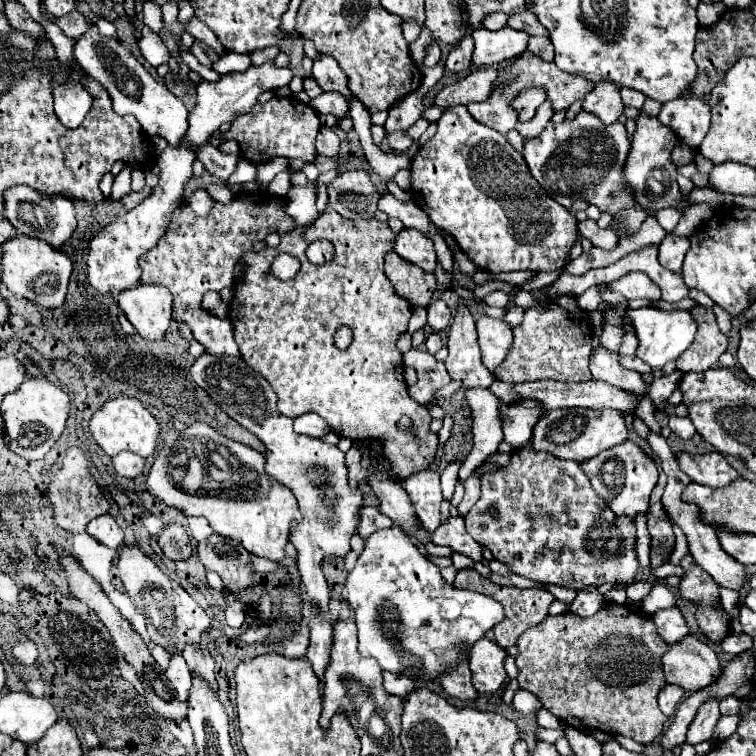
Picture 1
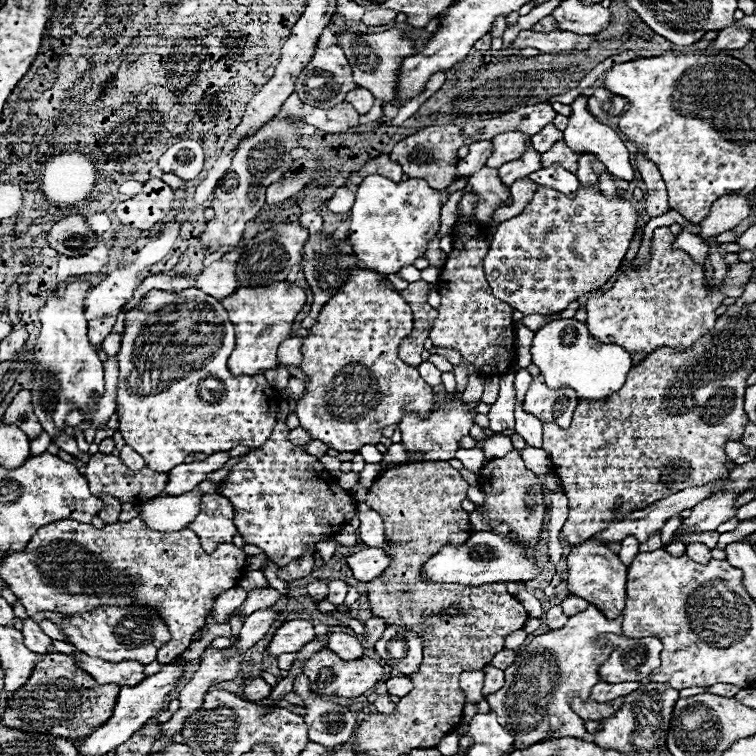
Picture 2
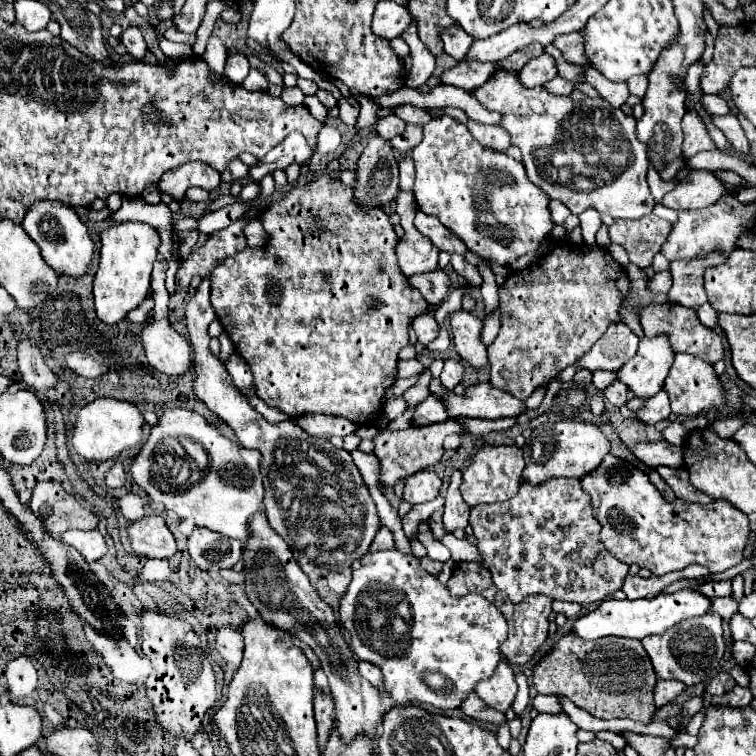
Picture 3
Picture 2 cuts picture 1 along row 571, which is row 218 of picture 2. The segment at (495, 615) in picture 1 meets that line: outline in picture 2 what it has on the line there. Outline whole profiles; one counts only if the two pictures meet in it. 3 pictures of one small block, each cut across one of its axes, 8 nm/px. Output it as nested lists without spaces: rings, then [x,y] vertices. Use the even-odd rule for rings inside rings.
[[[380,174],[366,176],[358,186],[356,202],[352,212],[352,224],[348,232],[348,242],[354,248],[358,260],[366,266],[374,268],[380,274],[396,274],[402,266],[410,266],[416,258],[424,256],[426,246],[432,238],[436,238],[440,228],[440,208],[442,208],[442,192],[430,188],[422,178],[408,178],[406,182],[392,182]]]

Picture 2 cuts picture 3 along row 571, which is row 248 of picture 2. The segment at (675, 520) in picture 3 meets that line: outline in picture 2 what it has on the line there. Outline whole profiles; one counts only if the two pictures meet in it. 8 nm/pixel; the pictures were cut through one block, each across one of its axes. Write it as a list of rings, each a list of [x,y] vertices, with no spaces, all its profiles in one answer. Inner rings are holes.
[[[668,226],[656,228],[646,264],[634,258],[628,266],[622,266],[610,290],[604,294],[596,294],[600,288],[590,292],[586,300],[586,326],[594,338],[606,344],[622,344],[628,352],[652,352],[658,348],[686,350],[714,328],[716,310],[726,298],[722,286],[730,270],[724,262],[728,252],[722,244],[710,244],[706,262],[712,266],[714,278],[706,282],[706,268],[684,250],[674,250],[674,240],[676,236]]]

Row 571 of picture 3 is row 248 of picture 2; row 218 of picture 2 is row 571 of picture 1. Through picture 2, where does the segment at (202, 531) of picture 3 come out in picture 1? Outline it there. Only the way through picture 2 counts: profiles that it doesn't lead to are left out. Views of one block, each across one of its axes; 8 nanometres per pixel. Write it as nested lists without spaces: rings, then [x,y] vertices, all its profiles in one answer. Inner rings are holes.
[[[212,534],[198,544],[196,552],[204,568],[216,572],[228,590],[238,592],[252,586],[250,554],[240,544],[234,544],[234,540]]]

